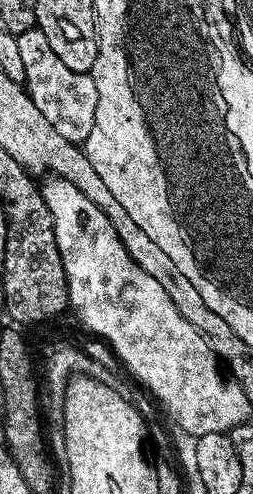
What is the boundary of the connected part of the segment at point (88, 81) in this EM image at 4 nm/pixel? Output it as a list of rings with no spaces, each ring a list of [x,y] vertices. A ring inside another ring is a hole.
[[[38,28],[18,34],[16,39],[24,69],[23,85],[27,89],[30,100],[34,100],[34,108],[38,108],[38,112],[42,112],[42,116],[46,116],[46,120],[50,120],[50,124],[54,124],[54,128],[58,128],[58,132],[62,132],[62,136],[66,136],[66,140],[83,144],[90,136],[90,128],[94,128],[94,112],[98,108],[98,88],[94,84],[91,73],[83,74],[74,72],[74,68],[66,68],[66,64],[62,64],[62,60],[58,60],[54,48],[50,48],[50,40],[46,40],[46,36],[42,36],[42,32]]]

